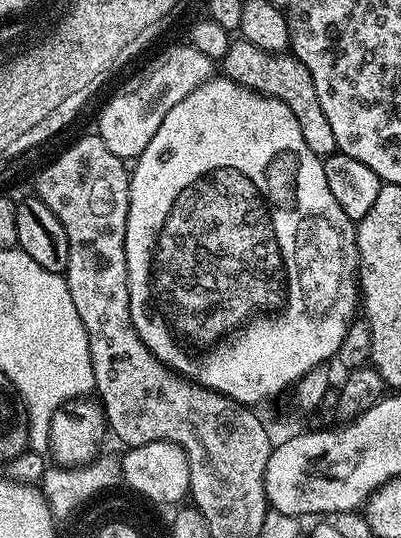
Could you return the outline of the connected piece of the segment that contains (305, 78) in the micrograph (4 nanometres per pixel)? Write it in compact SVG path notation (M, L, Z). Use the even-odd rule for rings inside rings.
M242 40L232 41L231 47L225 52L221 60L222 77L233 80L250 90L256 90L258 94L267 94L270 98L281 100L281 104L289 104L289 112L297 116L297 124L301 124L301 136L305 136L305 144L313 148L313 152L320 156L328 156L336 153L335 141L333 140L333 127L329 124L328 118L325 117L325 111L321 108L321 100L317 100L317 88L313 88L313 76L305 64L290 52L278 52L259 48L257 44L251 44Z

